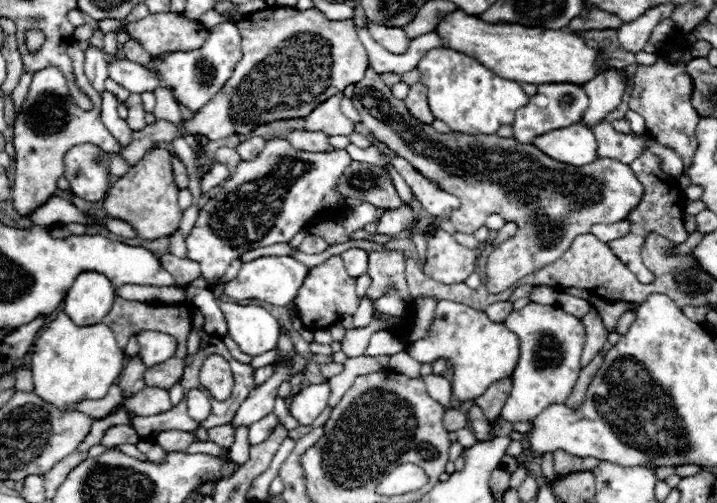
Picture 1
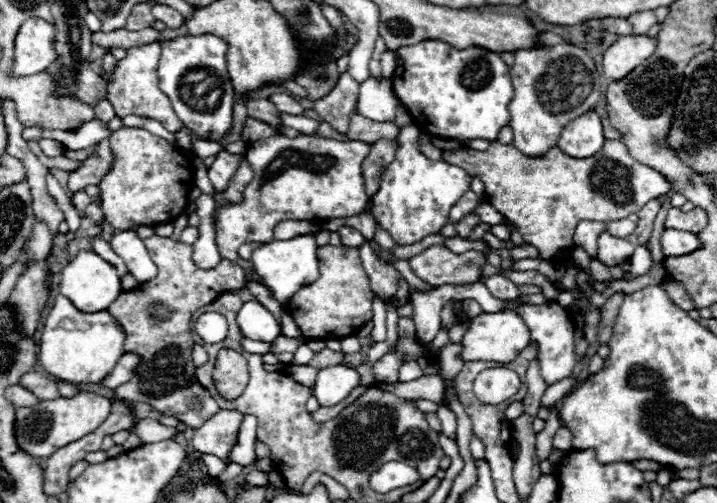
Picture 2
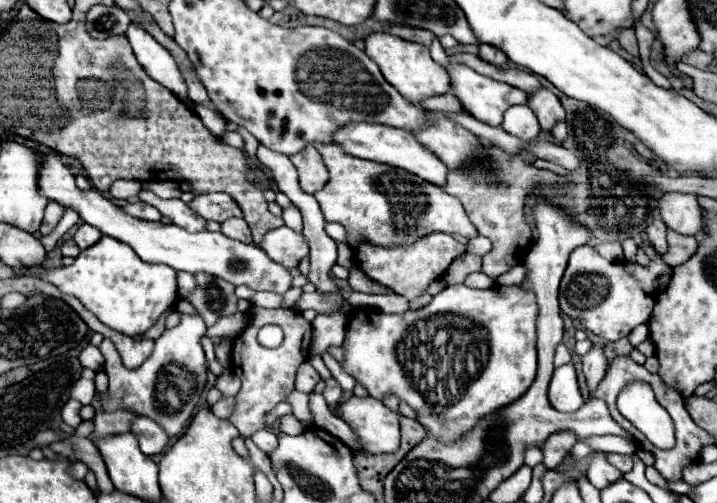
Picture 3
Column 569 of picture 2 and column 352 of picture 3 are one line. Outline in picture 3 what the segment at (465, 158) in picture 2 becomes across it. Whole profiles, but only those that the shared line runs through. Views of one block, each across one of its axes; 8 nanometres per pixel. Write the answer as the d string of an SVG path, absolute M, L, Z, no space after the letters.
M322 144L316 146L328 168L328 182L316 194L326 222L338 222L346 228L346 240L350 246L358 246L360 240L368 240L376 246L406 246L432 232L460 234L466 238L478 236L476 226L468 220L462 204L446 194L442 188L424 182L416 174L394 166L368 166L380 162L364 162L344 154L340 146Z

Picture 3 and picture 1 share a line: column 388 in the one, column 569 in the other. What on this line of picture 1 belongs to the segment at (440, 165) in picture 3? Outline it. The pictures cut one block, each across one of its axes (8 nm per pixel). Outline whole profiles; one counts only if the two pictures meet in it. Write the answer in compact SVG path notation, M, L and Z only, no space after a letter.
M584 124L568 126L564 130L552 130L538 136L532 144L550 158L570 166L586 166L594 162L598 148L594 132Z

